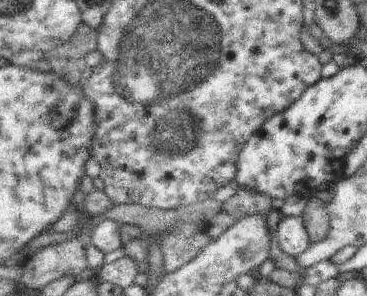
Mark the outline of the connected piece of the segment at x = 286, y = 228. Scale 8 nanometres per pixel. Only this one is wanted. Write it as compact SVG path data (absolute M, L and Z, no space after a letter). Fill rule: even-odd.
M303 214L283 218L277 230L282 249L291 256L298 257L313 243Z

